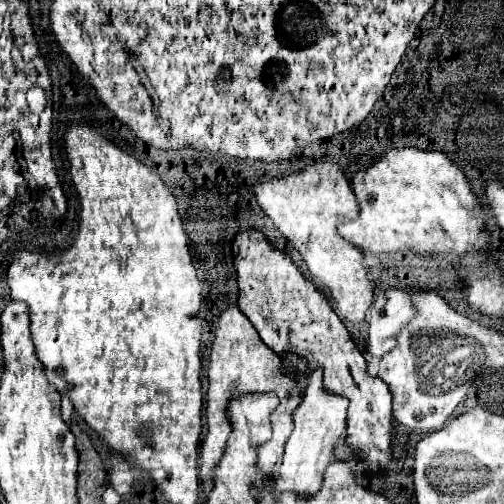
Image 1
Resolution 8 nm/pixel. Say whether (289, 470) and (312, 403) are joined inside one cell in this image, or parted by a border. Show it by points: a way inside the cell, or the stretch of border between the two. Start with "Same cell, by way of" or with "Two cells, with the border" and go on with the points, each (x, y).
Same cell, by way of (307, 437)

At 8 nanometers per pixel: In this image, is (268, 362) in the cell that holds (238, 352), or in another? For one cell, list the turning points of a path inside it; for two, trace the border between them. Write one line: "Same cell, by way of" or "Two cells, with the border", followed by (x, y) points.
Same cell, by way of (253, 362)

